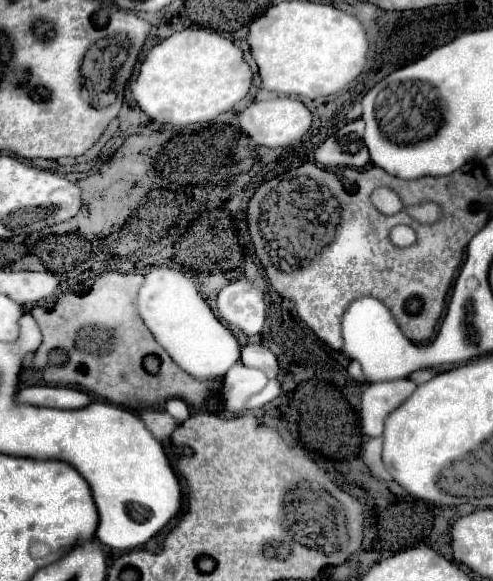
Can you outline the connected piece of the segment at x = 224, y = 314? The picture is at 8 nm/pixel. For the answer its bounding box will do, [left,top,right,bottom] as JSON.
[216,277,266,335]

